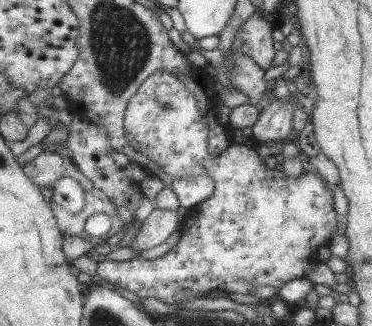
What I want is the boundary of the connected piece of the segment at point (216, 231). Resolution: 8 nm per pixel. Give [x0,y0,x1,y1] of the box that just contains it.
[96,70,336,306]

